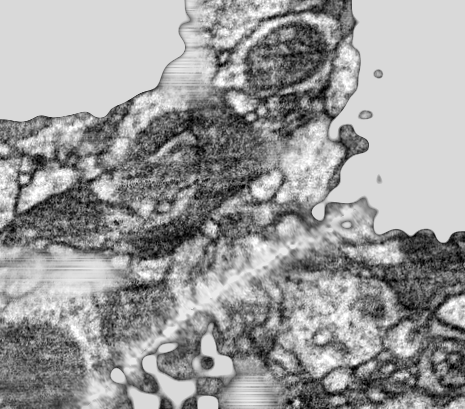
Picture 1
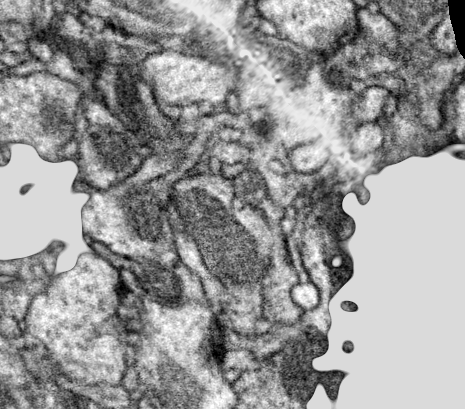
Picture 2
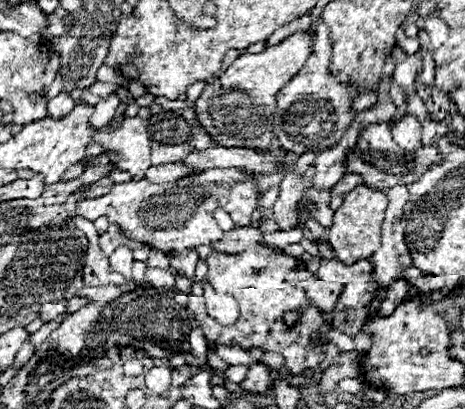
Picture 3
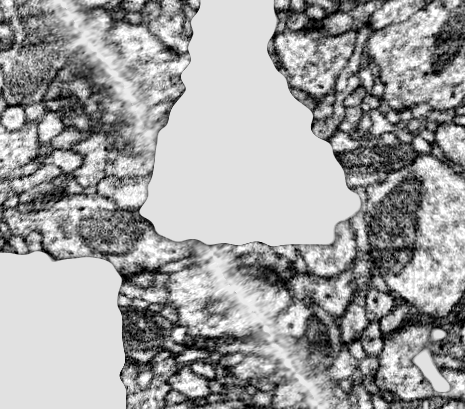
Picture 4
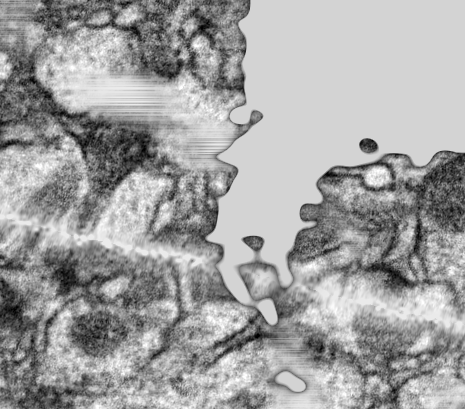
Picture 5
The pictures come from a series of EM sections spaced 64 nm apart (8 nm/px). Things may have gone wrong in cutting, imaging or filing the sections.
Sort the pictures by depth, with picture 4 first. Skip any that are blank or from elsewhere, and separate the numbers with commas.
4, 3, 2, 5, 1

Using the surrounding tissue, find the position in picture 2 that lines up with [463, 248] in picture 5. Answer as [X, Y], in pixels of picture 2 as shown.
[273, 402]

